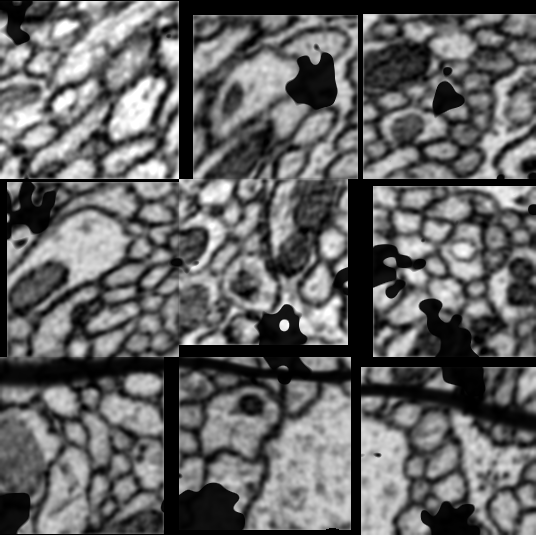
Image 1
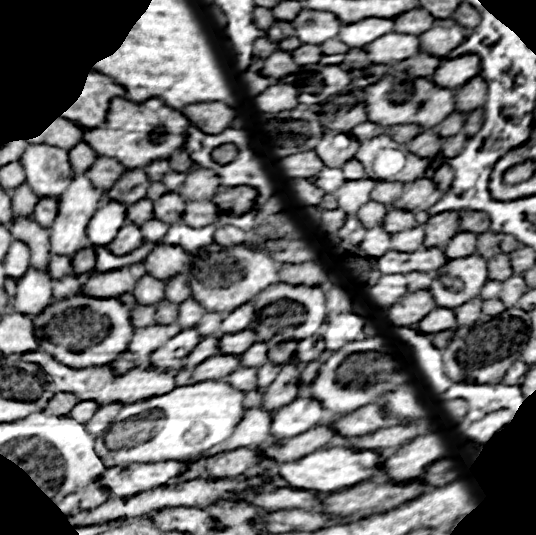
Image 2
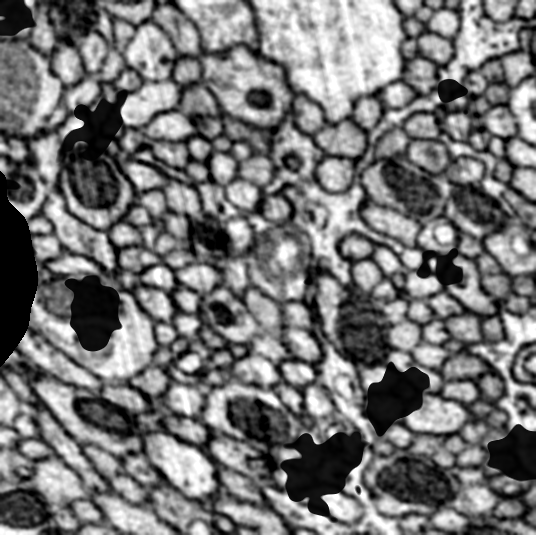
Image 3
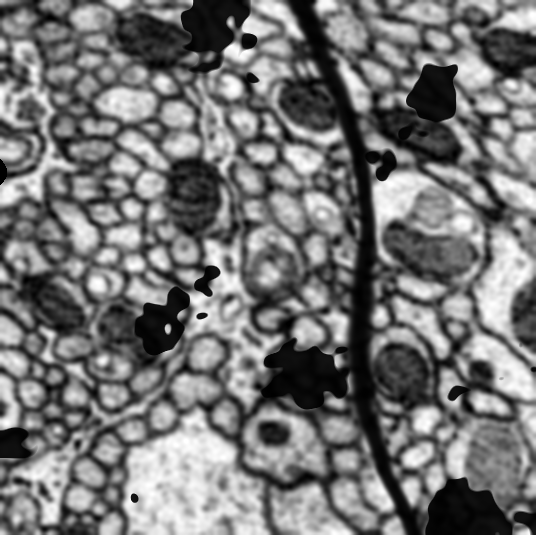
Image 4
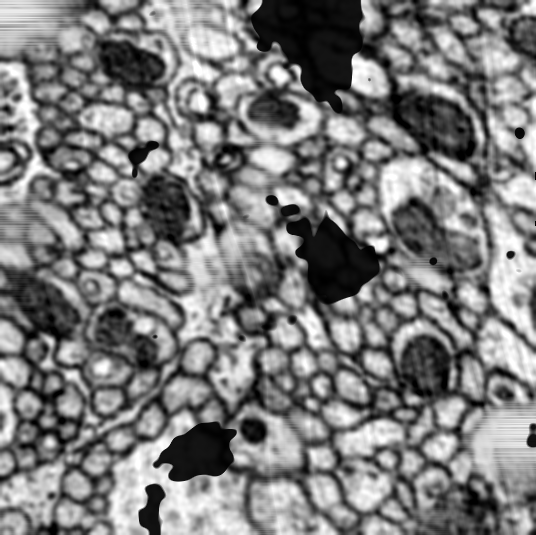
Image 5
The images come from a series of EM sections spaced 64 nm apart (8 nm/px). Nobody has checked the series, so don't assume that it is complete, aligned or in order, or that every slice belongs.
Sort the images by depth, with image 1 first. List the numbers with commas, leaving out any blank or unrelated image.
1, 2, 3, 4, 5

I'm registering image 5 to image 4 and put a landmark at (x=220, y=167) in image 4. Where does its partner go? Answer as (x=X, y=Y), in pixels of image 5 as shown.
(x=191, y=178)

